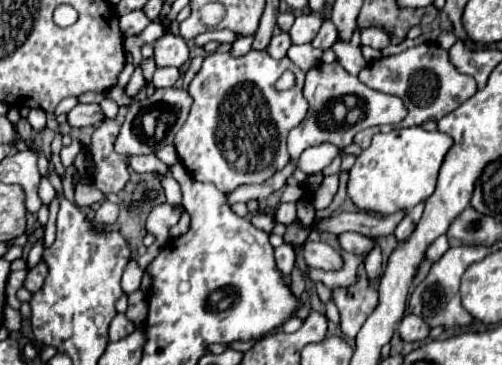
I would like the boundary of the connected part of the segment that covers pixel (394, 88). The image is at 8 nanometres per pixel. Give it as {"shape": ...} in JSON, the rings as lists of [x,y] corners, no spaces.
{"shape":[[[421,43],[401,51],[399,55],[381,57],[371,61],[365,69],[361,69],[359,79],[381,93],[389,93],[401,97],[405,101],[407,117],[397,127],[413,127],[423,125],[425,121],[439,121],[447,113],[455,111],[461,103],[475,95],[477,83],[473,77],[459,73],[447,57],[447,51],[441,49],[437,43]]]}

